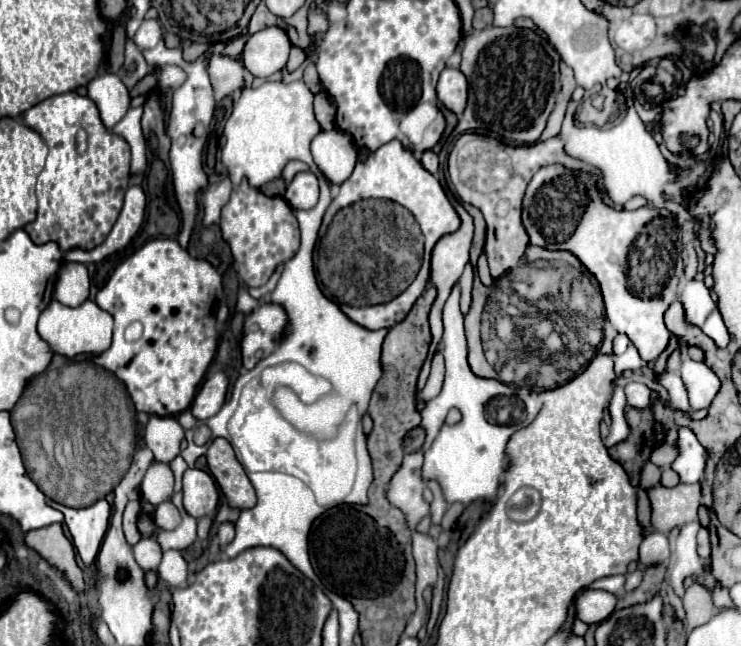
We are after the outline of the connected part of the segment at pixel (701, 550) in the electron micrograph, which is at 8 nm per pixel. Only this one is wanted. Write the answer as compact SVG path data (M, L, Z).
M705 527L699 529L699 535L697 535L697 553L699 557L707 559L709 553L711 553L711 545L709 545L709 531Z

